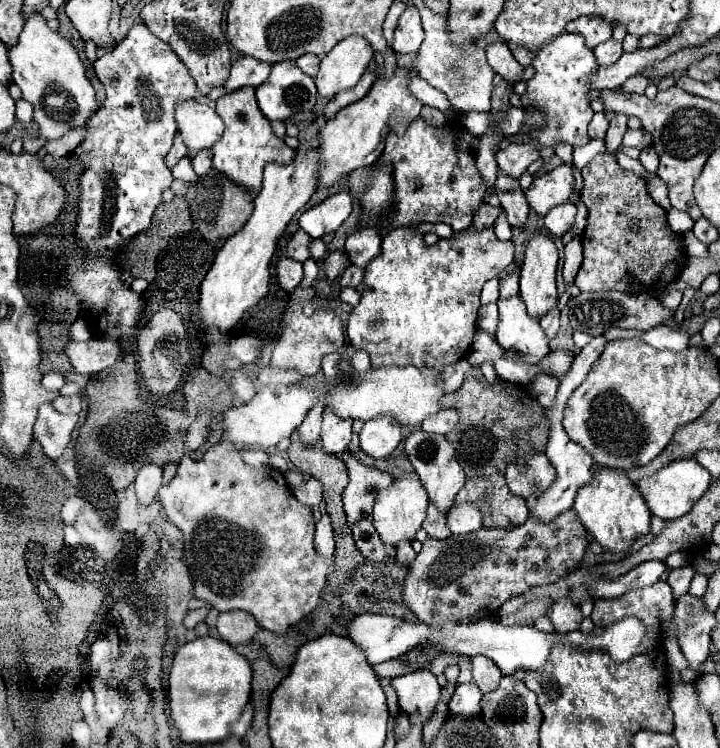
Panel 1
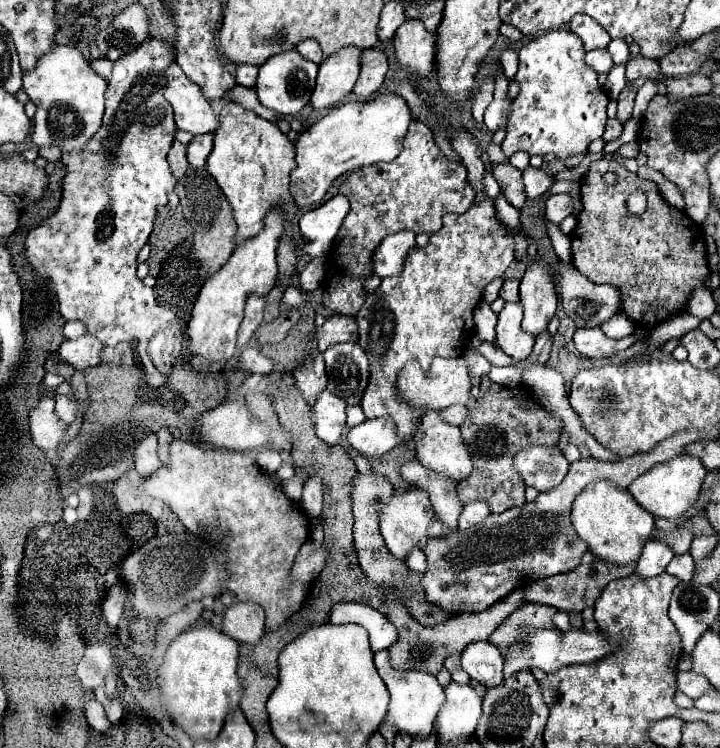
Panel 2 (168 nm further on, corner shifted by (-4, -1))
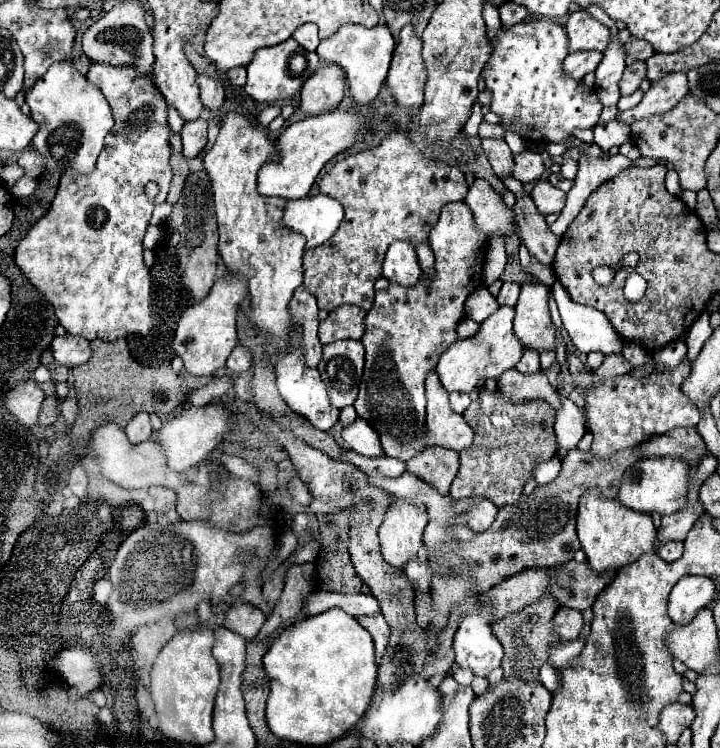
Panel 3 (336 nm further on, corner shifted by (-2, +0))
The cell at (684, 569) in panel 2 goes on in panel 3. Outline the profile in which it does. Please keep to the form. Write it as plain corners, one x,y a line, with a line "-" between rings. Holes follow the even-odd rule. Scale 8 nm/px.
670,542
670,544
664,544
660,550
658,550
658,556
664,560
664,562
676,562
682,558
682,552
684,552
684,546
682,542

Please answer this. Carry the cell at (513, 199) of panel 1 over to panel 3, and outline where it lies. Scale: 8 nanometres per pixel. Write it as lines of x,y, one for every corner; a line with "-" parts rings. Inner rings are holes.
492,138
482,140
482,148
484,148
486,156
488,156
488,162
490,162
494,174
500,180
512,176
514,156
512,156
512,152
510,152
510,148
508,148
508,144
504,140
492,140

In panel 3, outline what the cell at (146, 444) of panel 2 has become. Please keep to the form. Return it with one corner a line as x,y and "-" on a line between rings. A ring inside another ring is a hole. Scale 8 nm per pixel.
138,414
134,416
128,426
126,426
126,436
132,444
140,444
140,442
146,442
150,440
152,436
152,426
150,426
150,420
148,420
148,414

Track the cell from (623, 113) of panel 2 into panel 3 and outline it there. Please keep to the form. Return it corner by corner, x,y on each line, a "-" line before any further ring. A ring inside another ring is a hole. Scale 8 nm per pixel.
638,62
638,64
630,64
624,70
624,76
620,80
620,96
630,96
640,88
642,78
646,76
646,64

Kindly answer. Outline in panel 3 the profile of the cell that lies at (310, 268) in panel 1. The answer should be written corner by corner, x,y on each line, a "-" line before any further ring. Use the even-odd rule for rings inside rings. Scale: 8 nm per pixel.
318,194
306,200
290,200
284,212
284,226
306,236
306,250
312,250
334,236
344,218
338,200

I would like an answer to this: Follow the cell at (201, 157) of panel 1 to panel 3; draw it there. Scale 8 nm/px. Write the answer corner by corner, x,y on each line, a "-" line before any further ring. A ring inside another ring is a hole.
198,118
194,122
186,122
182,128
182,144
184,144
184,158
192,160
206,148
208,138
208,122
204,118

